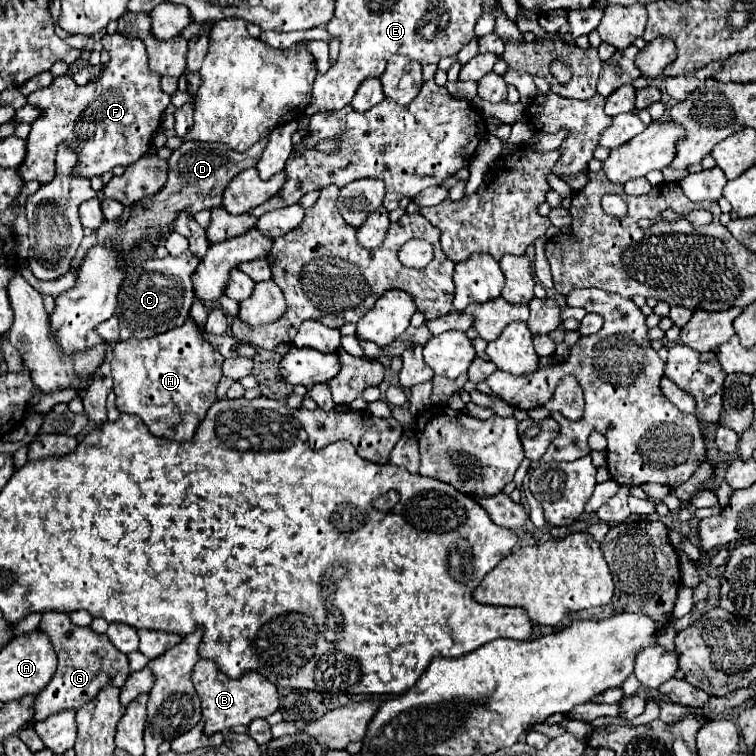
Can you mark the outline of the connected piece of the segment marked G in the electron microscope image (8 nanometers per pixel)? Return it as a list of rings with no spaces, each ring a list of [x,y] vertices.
[[[45,612],[37,630],[49,636],[57,652],[59,666],[57,666],[55,678],[33,702],[33,720],[31,720],[33,724],[39,720],[45,720],[55,712],[65,712],[65,710],[77,712],[79,708],[83,708],[83,704],[91,702],[101,692],[101,688],[105,686],[121,688],[125,684],[131,672],[127,656],[119,652],[105,634],[95,634],[89,626],[81,628],[71,624],[69,614],[63,614],[63,612]]]

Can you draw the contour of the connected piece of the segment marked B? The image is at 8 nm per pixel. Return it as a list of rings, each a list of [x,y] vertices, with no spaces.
[[[199,660],[191,672],[191,680],[201,698],[203,722],[205,722],[203,732],[207,736],[221,732],[225,728],[233,728],[237,724],[249,726],[253,720],[267,718],[269,714],[277,712],[277,708],[279,708],[279,694],[277,694],[275,684],[271,684],[267,678],[263,678],[257,672],[249,672],[237,680],[231,680],[215,666],[215,662]]]

